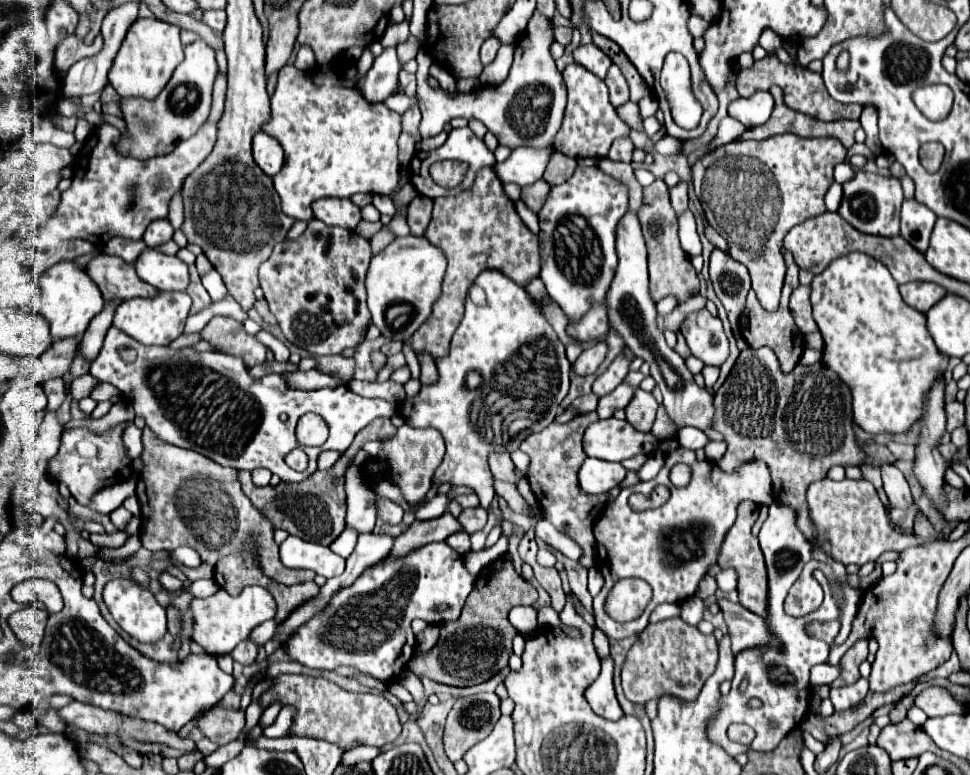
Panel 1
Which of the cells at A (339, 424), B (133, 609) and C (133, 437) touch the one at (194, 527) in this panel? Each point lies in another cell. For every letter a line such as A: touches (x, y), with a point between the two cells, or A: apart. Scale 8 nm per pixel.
A: touches (190, 449)
B: apart
C: touches (142, 443)

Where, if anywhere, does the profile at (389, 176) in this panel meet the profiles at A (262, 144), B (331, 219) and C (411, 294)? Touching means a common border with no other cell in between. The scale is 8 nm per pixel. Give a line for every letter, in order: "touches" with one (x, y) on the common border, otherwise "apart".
A: touches (281, 148)
B: touches (324, 197)
C: apart

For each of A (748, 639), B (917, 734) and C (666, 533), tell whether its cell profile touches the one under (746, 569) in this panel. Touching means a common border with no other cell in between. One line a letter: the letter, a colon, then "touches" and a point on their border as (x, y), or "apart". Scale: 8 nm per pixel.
A: touches (751, 610)
B: apart
C: touches (734, 521)

